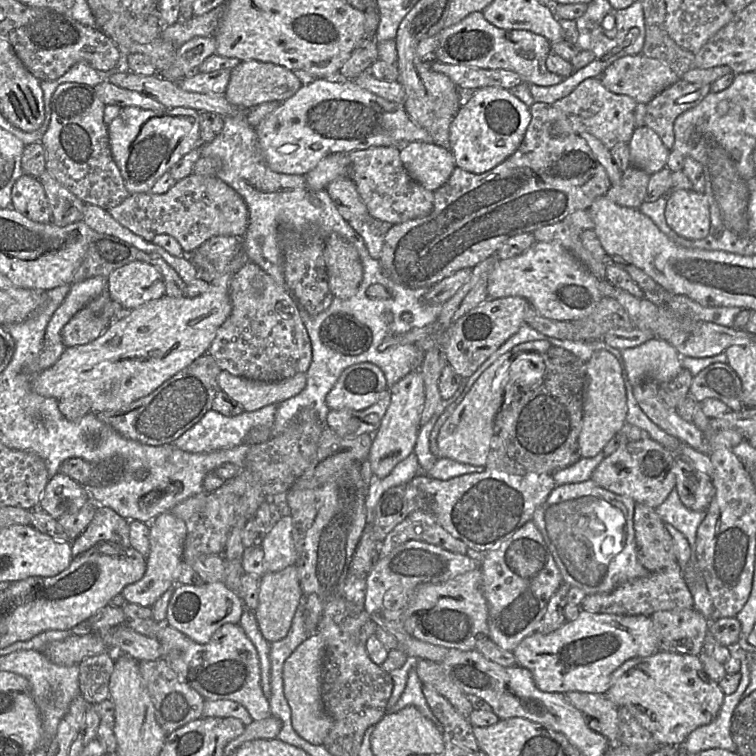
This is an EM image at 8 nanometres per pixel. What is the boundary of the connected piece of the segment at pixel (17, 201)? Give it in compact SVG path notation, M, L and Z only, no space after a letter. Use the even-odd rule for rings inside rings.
M27 174L17 179L11 190L11 207L38 223L52 223L51 208L40 181Z

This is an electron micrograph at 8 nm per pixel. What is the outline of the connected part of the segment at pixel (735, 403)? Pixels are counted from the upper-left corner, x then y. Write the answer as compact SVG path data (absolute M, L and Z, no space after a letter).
M715 363L694 376L690 396L698 404L716 399L726 404L730 411L739 412L745 409L741 381L727 363Z

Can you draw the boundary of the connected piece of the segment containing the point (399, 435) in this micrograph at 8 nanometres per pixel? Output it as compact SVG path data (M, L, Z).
M419 369L413 370L389 388L390 404L379 427L373 434L369 453L371 470L377 478L384 478L411 453L421 427L420 417L425 402L423 376Z

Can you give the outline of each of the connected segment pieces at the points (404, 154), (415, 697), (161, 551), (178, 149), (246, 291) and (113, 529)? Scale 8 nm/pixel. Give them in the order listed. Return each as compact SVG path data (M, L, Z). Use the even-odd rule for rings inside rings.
M411 142L402 145L399 154L410 177L433 192L448 181L456 168L451 150L433 143Z
M411 668L409 671L407 683L403 693L401 694L399 700L396 704L388 708L387 713L396 712L406 706L416 707L426 718L433 722L437 729L442 733L443 726L440 721L433 714L432 710L427 704L425 696L422 691L423 683L418 677L414 668Z
M170 512L158 515L151 523L149 543L150 550L146 556L146 572L137 582L126 586L121 594L127 603L135 603L141 606L152 607L153 604L172 586L185 585L176 582L177 571L183 563L182 555L187 535L187 527L183 520Z
M123 107L117 117L108 124L110 149L124 184L129 193L148 193L156 181L169 171L183 156L202 148L200 140L200 112L185 107L162 111L145 110L138 107Z
M248 260L229 280L229 297L232 311L218 328L207 351L222 371L250 380L277 382L308 370L312 360L310 338L300 314L300 306L286 286L279 286L256 263Z
M98 506L88 527L71 541L73 558L93 548L99 542L110 542L121 547L131 547L129 520L113 509Z

